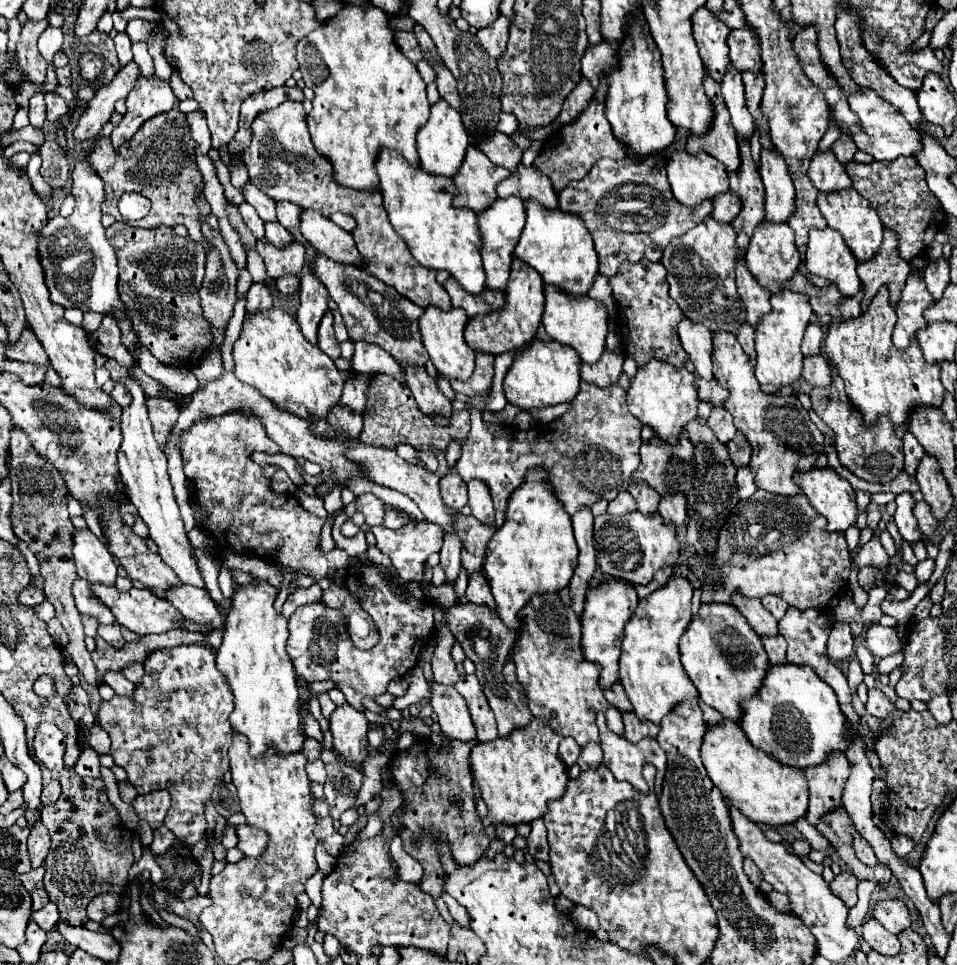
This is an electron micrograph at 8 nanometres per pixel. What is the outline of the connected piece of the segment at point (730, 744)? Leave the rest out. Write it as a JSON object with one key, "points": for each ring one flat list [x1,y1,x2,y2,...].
{"points":[[724,720,722,724,716,724,714,728,710,726,706,730,704,744,702,744,702,762,708,770,708,776,714,780,714,786,732,802,734,808,738,808,752,822,766,824,766,826,784,826,784,824,798,822,806,814,808,784,806,784,806,776,802,774,802,770,782,766,766,752,760,752,758,748,754,748,738,724]]}

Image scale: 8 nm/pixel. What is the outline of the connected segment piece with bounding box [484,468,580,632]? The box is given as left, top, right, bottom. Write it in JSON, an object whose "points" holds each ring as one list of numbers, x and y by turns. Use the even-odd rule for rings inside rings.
{"points":[[542,468,528,472,524,484,510,496,506,522,494,532,488,548,492,548,492,552,486,556,484,574,492,588,498,616,508,628,520,632,520,628,524,628,518,616,520,610,534,594,552,594,566,588,578,566,580,552,570,516,552,496,552,488,548,488]]}

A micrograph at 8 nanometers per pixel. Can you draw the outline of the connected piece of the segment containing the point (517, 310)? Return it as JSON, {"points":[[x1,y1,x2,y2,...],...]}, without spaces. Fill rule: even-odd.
{"points":[[514,258,510,280,506,286,506,306,500,308,500,312,490,312,488,316,478,316,478,320,470,320,468,328,464,330,466,344,474,352,488,352,492,356,510,350,522,350,534,340,536,330,542,322,542,314,544,314,544,282,534,268]]}

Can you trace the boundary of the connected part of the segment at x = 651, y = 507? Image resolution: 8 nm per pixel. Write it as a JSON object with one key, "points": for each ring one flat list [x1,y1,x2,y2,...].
{"points":[[630,484,628,492,634,496,636,504,638,504,638,512,642,512,644,516,652,516,658,512,658,502,660,496,656,496,656,492,652,492,652,488,648,488,646,484]]}

